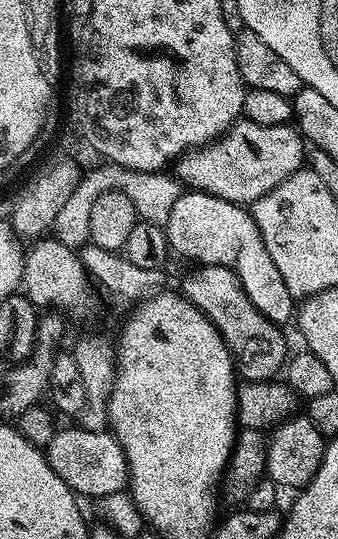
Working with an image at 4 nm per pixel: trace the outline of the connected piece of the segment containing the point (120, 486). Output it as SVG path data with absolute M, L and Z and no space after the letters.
M80 427L58 428L51 443L44 445L43 452L51 471L55 471L55 475L59 475L78 498L100 499L122 492L129 484L129 464L123 447L112 432L96 433Z

